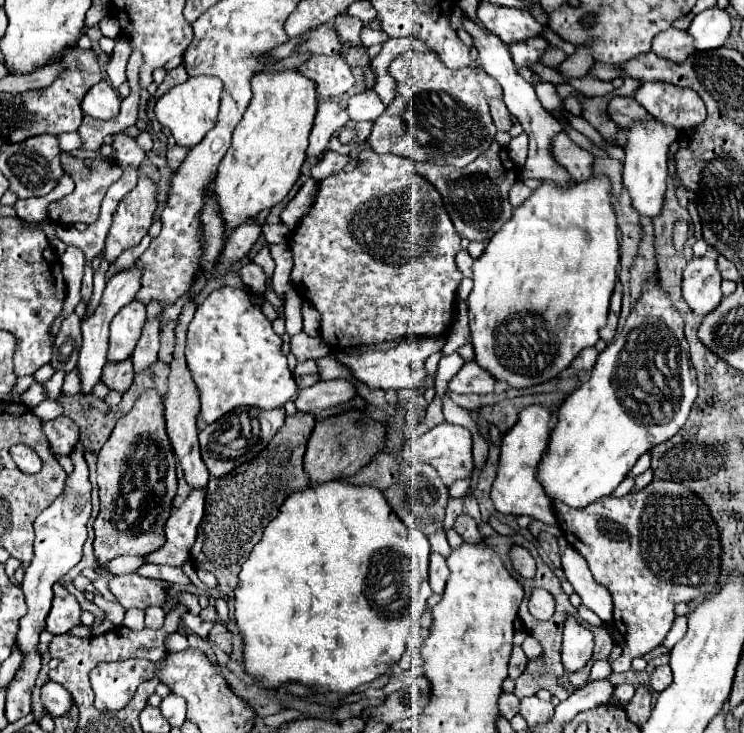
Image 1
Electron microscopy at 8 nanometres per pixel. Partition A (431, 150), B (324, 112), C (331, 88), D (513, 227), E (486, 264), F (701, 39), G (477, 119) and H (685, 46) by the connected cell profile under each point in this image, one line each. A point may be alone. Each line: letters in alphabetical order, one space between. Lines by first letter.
A G
B
C
D E
F
H

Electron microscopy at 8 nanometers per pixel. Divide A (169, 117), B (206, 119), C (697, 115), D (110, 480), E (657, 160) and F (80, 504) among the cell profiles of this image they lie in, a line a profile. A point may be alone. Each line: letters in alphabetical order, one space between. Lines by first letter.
A B
C
D
E
F

